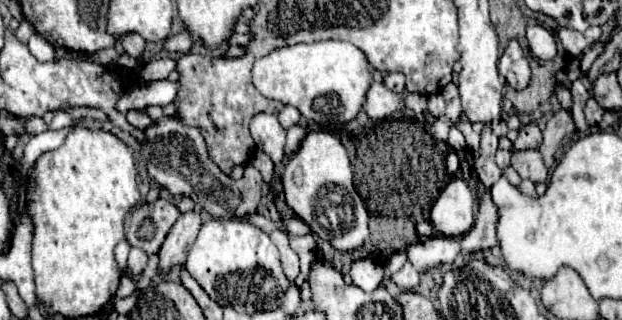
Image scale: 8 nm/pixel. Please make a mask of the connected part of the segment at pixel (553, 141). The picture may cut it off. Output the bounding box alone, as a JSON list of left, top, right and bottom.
[539,111,575,169]

